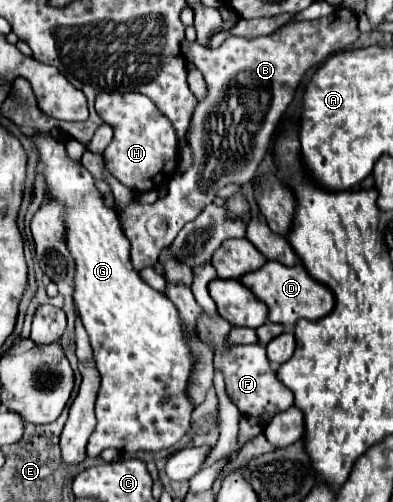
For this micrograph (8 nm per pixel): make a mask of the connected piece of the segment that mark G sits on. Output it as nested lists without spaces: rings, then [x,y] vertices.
[[[49,134],[35,138],[41,160],[45,162],[45,180],[49,196],[67,204],[67,246],[75,258],[75,304],[81,314],[83,326],[89,334],[93,348],[93,360],[101,374],[101,390],[95,404],[97,428],[89,438],[87,456],[99,456],[105,448],[117,448],[119,452],[157,452],[177,444],[191,426],[191,414],[195,406],[187,398],[187,386],[191,384],[195,356],[185,336],[185,324],[175,304],[159,290],[151,288],[139,272],[133,270],[129,258],[129,240],[119,226],[119,218],[113,208],[107,208],[99,190],[93,184],[93,176],[79,162],[69,160],[65,146]]]

